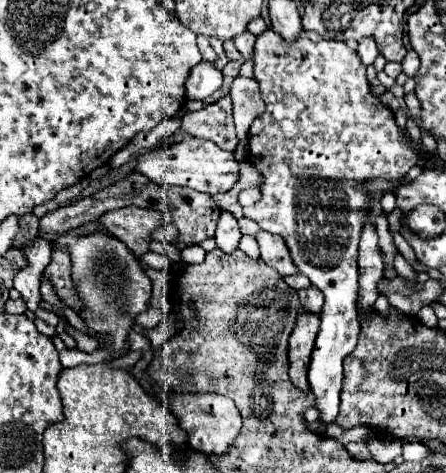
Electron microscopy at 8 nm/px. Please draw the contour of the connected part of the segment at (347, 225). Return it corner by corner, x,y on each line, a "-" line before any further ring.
268,29
258,35
254,45
254,79
260,83
266,111
250,127
250,151
246,159
260,169
264,185
260,189
262,199
256,205
246,207
244,215
254,219
262,229
280,235
286,241
292,261
300,273
304,273
326,297
320,313
322,325
312,351
308,381
312,393
316,395
316,407
322,413
320,419
324,423
332,423
338,415
342,361
354,351
360,333
356,297
362,219
376,203
376,195
362,191
360,183
366,179
404,179
410,167
416,165
418,151
400,139
394,113
370,91
366,67
360,63
356,51
350,51
340,39
324,39
318,33
304,31
296,45
288,45
278,33

